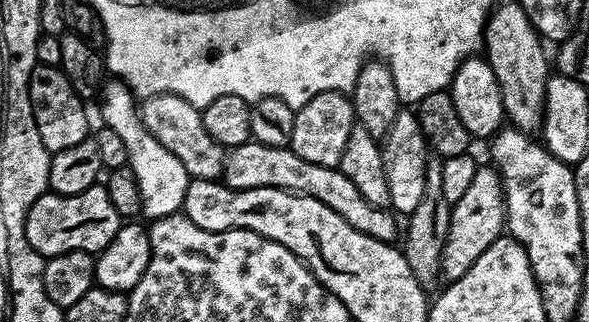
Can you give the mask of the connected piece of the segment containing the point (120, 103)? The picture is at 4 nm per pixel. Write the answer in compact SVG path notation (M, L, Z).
M123 80L110 81L98 94L100 113L104 116L103 124L117 133L122 138L122 144L126 146L126 168L134 171L134 179L138 179L138 195L142 195L141 214L145 218L148 216L148 219L155 219L181 212L190 180L186 167L182 165L178 155L173 150L162 147L160 137L144 125L142 113L136 110L138 101L132 90Z

